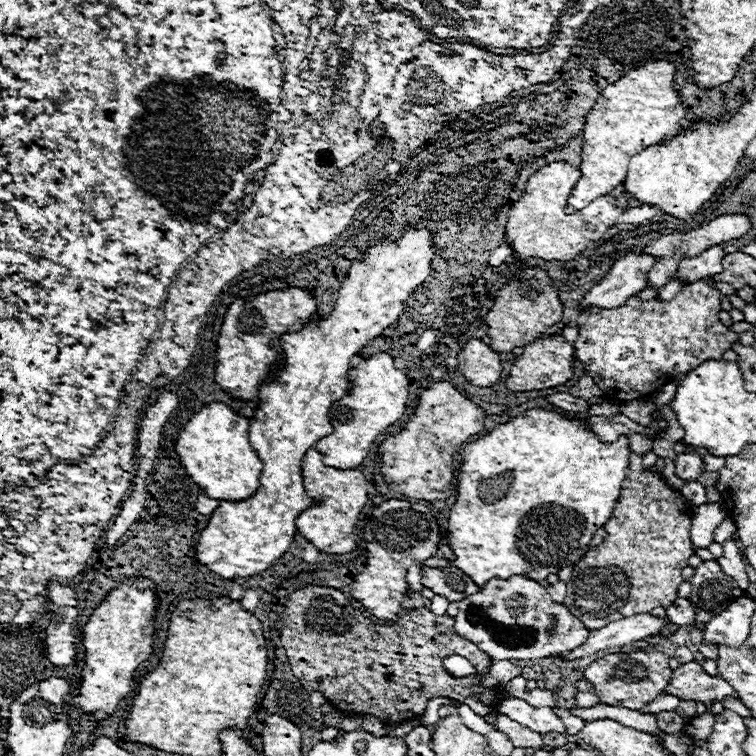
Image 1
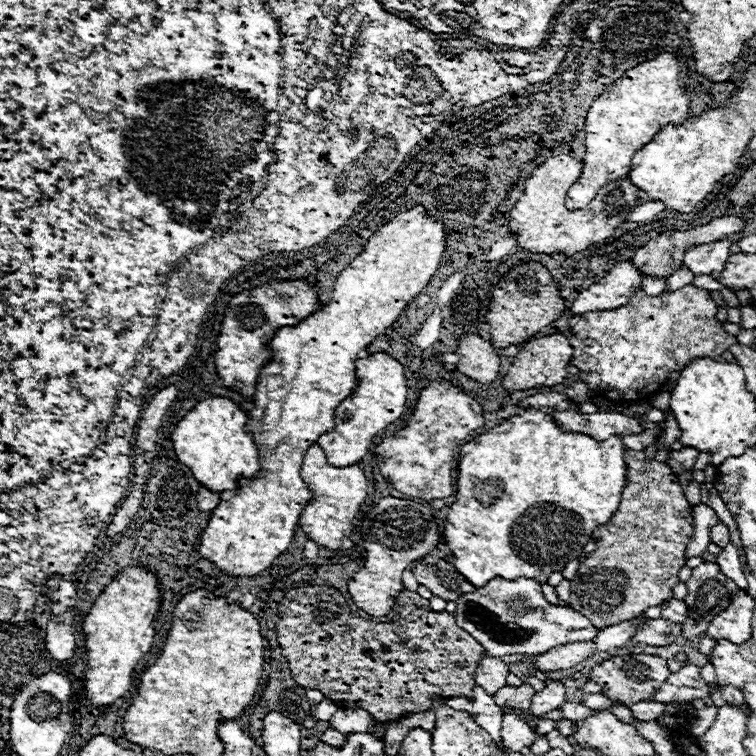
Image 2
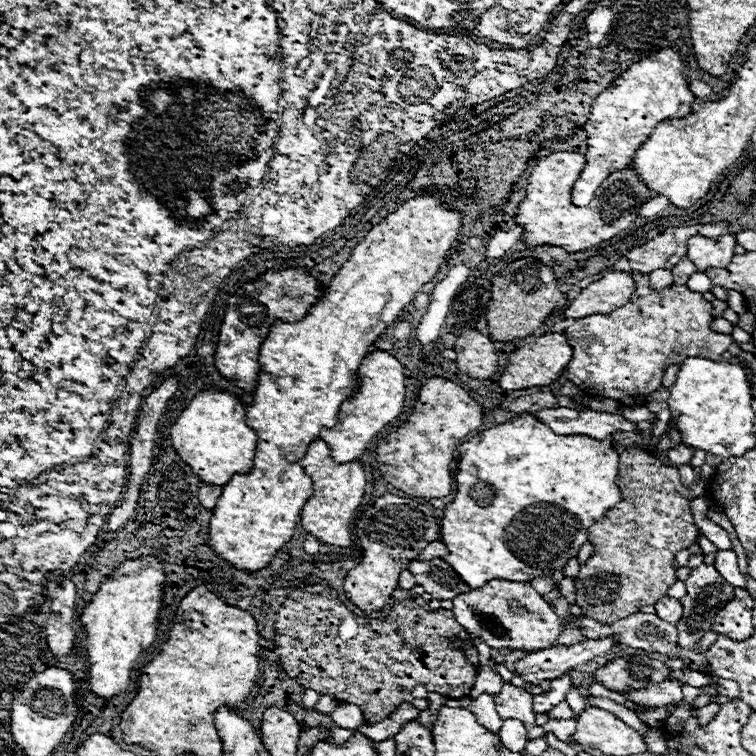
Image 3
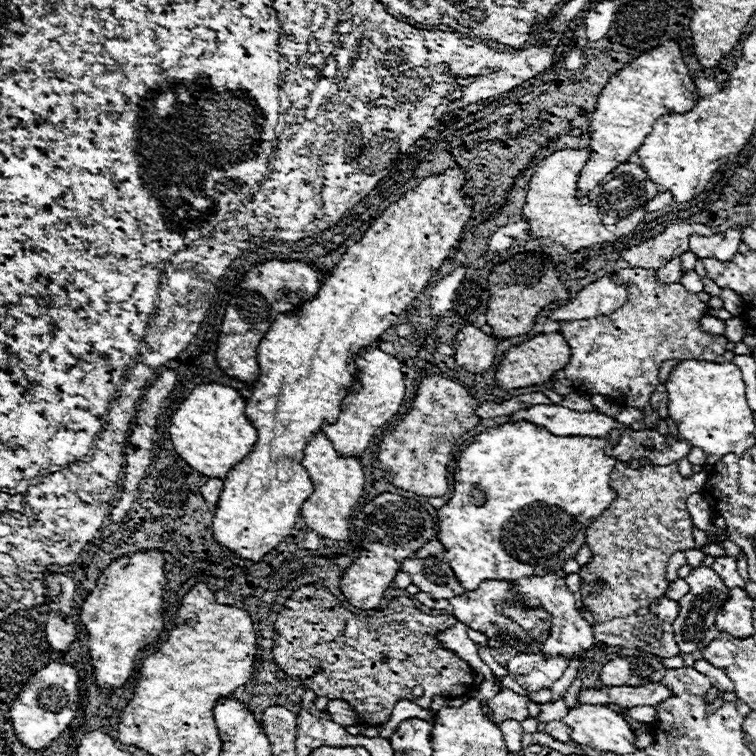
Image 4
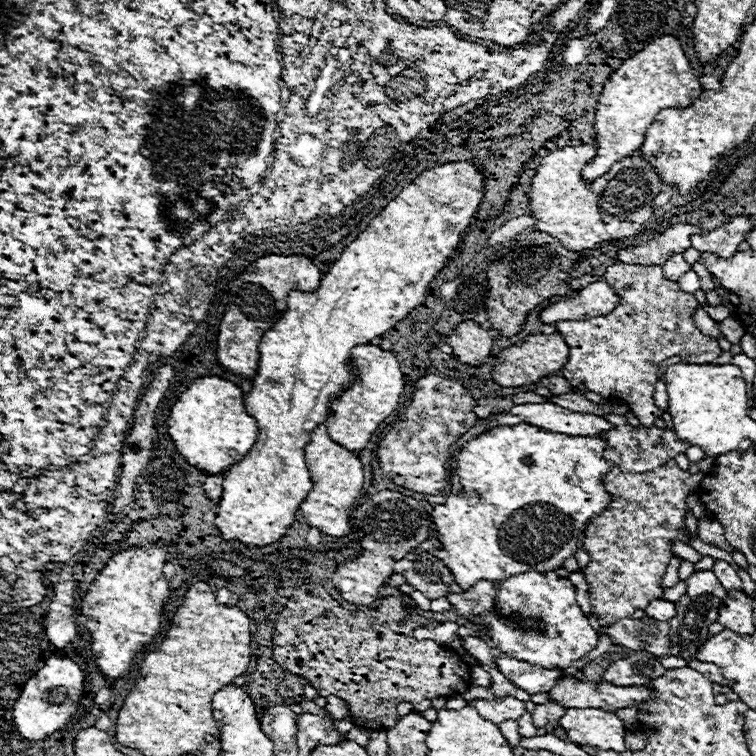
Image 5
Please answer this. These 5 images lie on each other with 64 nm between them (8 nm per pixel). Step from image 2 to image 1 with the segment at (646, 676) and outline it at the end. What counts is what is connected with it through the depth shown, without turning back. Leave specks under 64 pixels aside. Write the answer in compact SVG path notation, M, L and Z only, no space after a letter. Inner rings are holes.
M658 650L606 654L604 658L594 660L584 670L584 680L594 686L594 694L600 698L600 704L622 706L630 710L640 710L650 700L654 700L660 692L666 690L670 678L672 678L672 670L668 666L668 656Z

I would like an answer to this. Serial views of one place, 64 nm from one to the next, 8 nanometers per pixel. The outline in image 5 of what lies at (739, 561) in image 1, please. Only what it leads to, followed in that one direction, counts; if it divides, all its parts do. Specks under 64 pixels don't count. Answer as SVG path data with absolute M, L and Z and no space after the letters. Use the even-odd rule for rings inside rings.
M716 560L712 566L712 572L718 576L720 584L730 590L730 588L742 588L742 580L738 578L736 570L732 564L728 564L726 560Z

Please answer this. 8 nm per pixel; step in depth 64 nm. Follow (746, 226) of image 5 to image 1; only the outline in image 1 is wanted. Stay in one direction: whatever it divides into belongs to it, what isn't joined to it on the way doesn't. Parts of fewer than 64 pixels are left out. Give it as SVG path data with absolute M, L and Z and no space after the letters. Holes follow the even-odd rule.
M724 246L708 248L706 252L702 252L696 258L682 260L682 264L680 264L678 272L676 272L676 278L690 284L690 282L720 274L722 272L722 258L724 258Z

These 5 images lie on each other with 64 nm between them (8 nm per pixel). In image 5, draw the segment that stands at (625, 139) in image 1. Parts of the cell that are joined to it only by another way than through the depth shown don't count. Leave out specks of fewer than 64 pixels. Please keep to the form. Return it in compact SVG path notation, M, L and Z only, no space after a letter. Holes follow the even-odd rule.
M662 36L644 50L636 52L632 58L624 60L622 66L612 72L600 94L594 118L596 156L584 166L582 178L586 182L594 182L606 174L614 162L632 156L640 150L644 134L660 110L686 108L700 96L700 92L702 88L698 76L694 76L682 46L674 36Z

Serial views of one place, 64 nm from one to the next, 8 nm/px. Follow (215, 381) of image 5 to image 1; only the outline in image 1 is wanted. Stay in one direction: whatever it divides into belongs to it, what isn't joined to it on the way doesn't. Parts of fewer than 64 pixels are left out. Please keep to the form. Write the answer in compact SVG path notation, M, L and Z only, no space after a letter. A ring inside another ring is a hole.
M222 402L206 404L180 430L176 452L188 476L216 500L244 500L258 490L262 460L248 442L248 418L232 412Z

